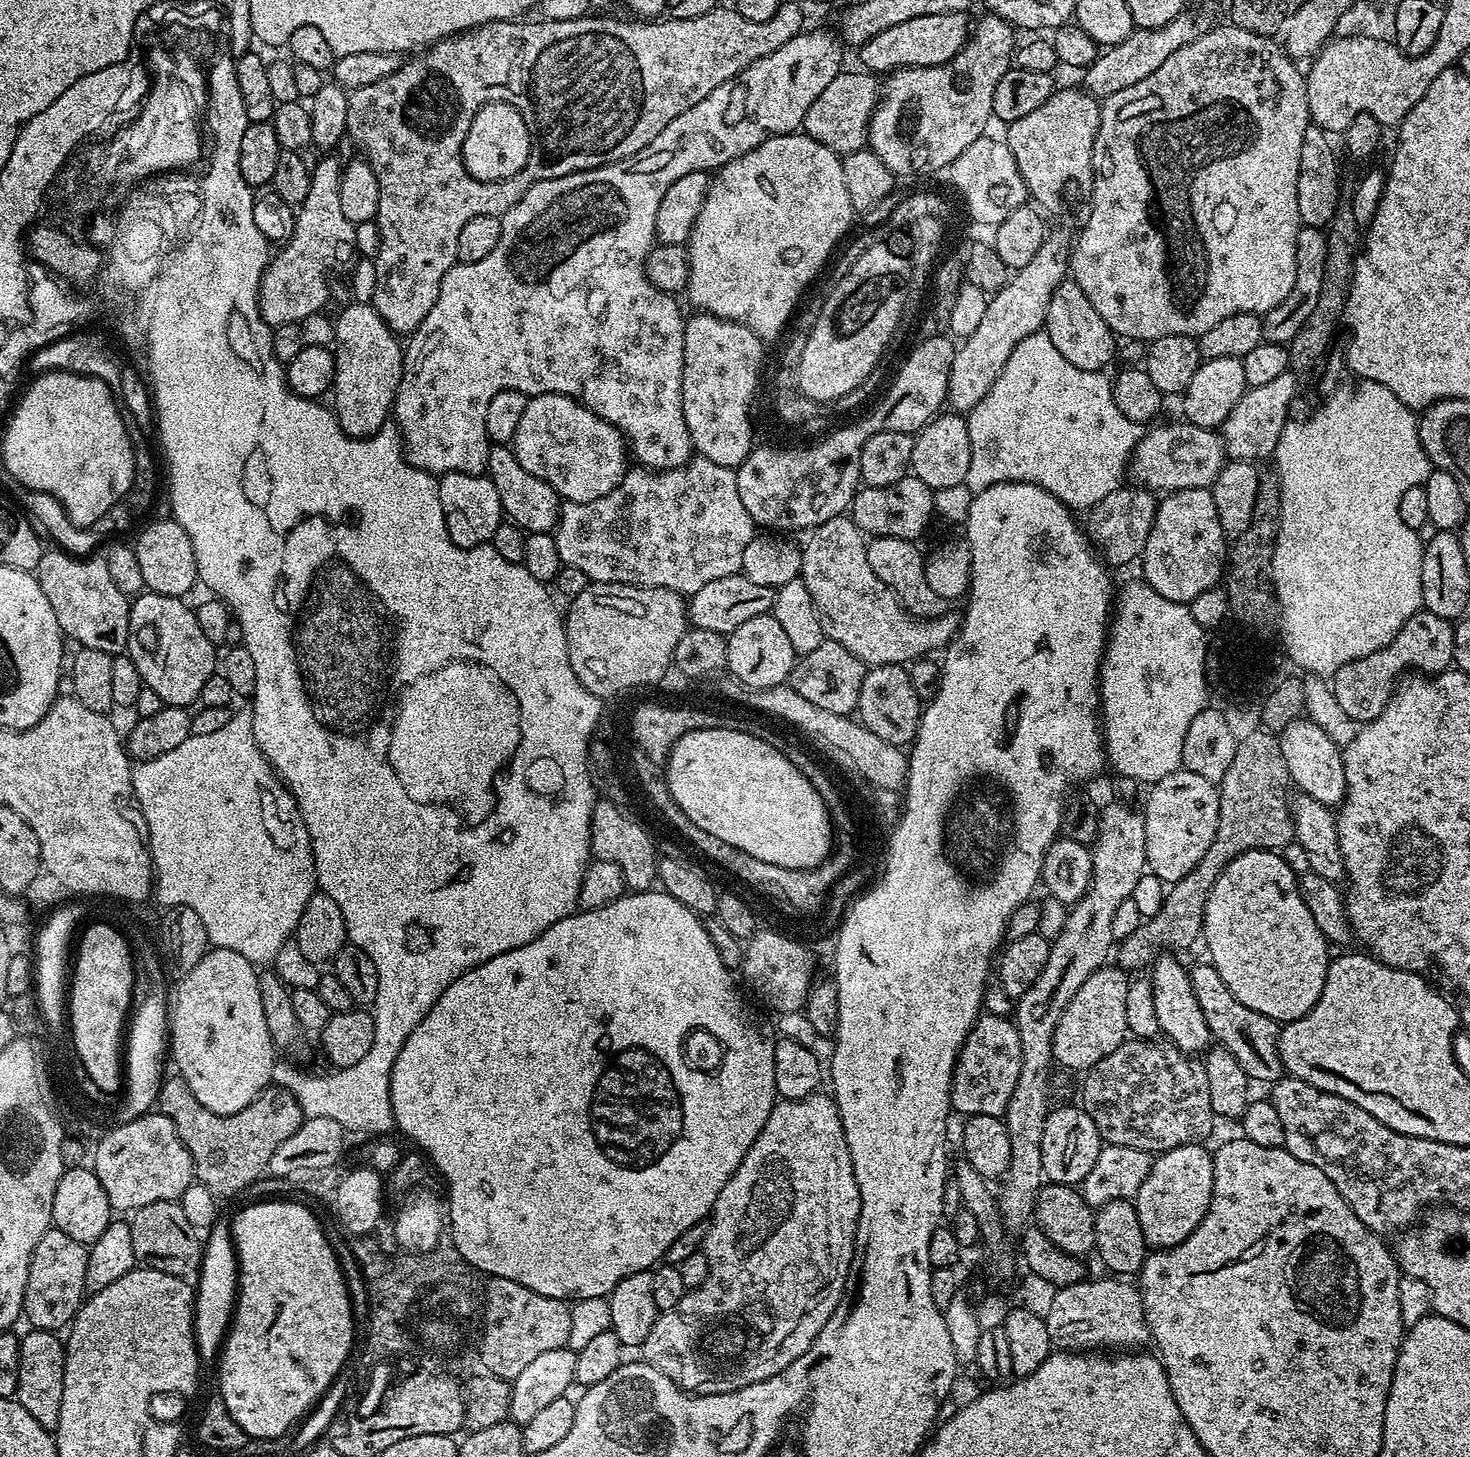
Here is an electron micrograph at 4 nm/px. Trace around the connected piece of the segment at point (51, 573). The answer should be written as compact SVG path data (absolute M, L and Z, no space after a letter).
M63 550L55 551L45 551L40 557L38 579L42 594L46 594L54 610L54 618L58 618L61 632L69 641L77 640L75 643L81 648L123 653L128 647L130 600L118 586L114 586L106 562L103 558L73 558Z

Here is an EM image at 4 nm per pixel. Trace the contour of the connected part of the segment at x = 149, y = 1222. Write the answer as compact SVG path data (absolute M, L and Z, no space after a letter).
M159 1200L142 1206L134 1211L128 1221L137 1263L181 1278L191 1277L190 1274L195 1275L199 1271L204 1244L201 1237L200 1240L198 1238L197 1229L190 1226L177 1201Z

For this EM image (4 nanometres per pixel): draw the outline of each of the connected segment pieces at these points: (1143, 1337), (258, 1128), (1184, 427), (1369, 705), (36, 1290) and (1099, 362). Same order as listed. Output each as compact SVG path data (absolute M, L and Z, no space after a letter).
M1124 1278L1091 1280L1057 1288L1050 1314L1046 1314L1046 1330L1050 1330L1053 1345L1060 1350L1140 1350L1150 1340L1148 1323L1140 1289Z
M178 1074L165 1079L156 1096L155 1107L178 1130L182 1146L190 1150L194 1176L205 1184L217 1198L236 1196L244 1192L256 1179L268 1171L268 1163L274 1150L290 1136L306 1119L305 1109L284 1088L269 1086L255 1096L242 1110L229 1116L214 1114L194 1098L188 1083Z
M1187 422L1179 423L1164 424L1161 428L1149 427L1132 451L1130 476L1136 479L1133 481L1139 487L1153 494L1167 494L1187 488L1211 489L1221 479L1223 472L1220 471L1224 468L1226 453L1219 433L1211 428L1199 428Z
M1421 610L1404 623L1402 630L1385 648L1374 650L1354 662L1346 662L1339 668L1330 683L1334 698L1342 706L1345 714L1357 722L1373 720L1382 712L1392 689L1405 674L1435 674L1447 672L1453 667L1454 654L1454 624L1446 618L1438 618L1438 614Z
M49 1226L46 1234L38 1238L38 1246L34 1246L34 1254L30 1258L28 1267L22 1313L23 1319L25 1321L28 1319L33 1329L59 1333L67 1329L76 1319L80 1305L86 1299L84 1287L86 1286L87 1261L88 1248L74 1242L74 1238L62 1234L62 1230L54 1226Z
M1065 278L1054 290L1050 306L1046 310L1043 331L1048 333L1050 342L1054 342L1058 354L1062 354L1066 362L1074 362L1074 366L1082 370L1098 372L1107 369L1107 364L1116 352L1117 337L1102 314L1098 314L1098 310L1090 306L1090 298L1082 294L1082 286L1078 286L1071 278Z

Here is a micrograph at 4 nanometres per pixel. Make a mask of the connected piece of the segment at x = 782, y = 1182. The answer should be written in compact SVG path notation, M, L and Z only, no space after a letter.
M813 1094L801 1100L780 1100L772 1108L770 1118L766 1118L766 1126L758 1134L758 1138L750 1146L746 1158L734 1170L734 1174L722 1186L718 1198L714 1202L708 1220L708 1233L704 1239L702 1251L708 1259L708 1276L700 1287L685 1291L682 1302L674 1306L674 1310L661 1312L656 1317L650 1334L644 1339L642 1345L643 1359L656 1365L662 1371L671 1373L672 1355L675 1352L685 1352L696 1364L705 1364L708 1369L704 1372L705 1393L733 1392L739 1388L750 1386L754 1382L762 1382L770 1378L778 1371L776 1355L789 1344L792 1347L793 1357L806 1354L818 1338L822 1326L834 1314L838 1302L844 1296L844 1286L848 1282L848 1271L852 1265L852 1255L856 1249L856 1223L860 1217L860 1195L858 1194L858 1182L854 1178L854 1166L850 1158L850 1150L846 1146L846 1134L842 1130L842 1118L836 1109L836 1101L831 1095Z

